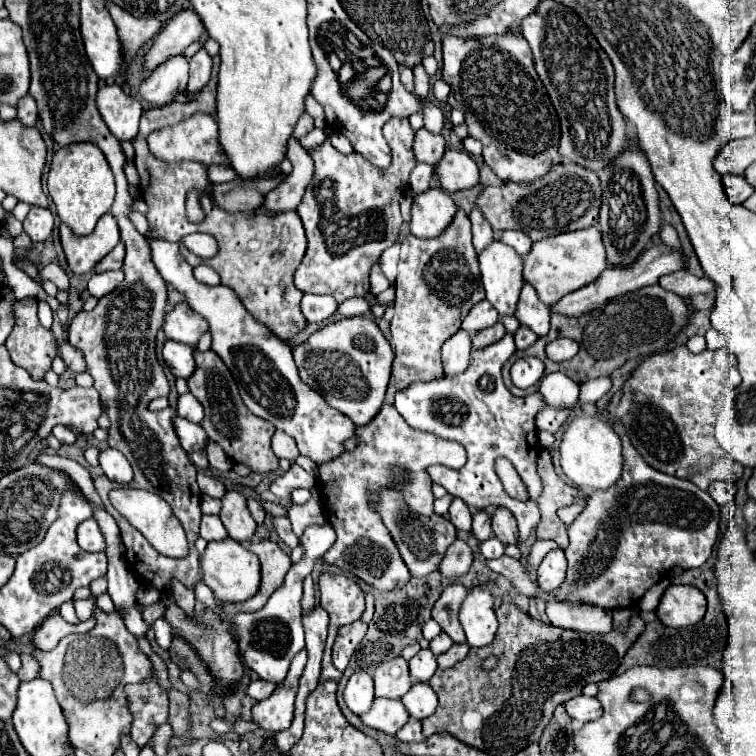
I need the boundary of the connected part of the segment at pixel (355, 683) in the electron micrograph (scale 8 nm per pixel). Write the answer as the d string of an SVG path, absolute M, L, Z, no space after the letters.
M354 672L344 690L344 702L354 714L364 714L372 706L374 700L374 682L372 676L362 672Z

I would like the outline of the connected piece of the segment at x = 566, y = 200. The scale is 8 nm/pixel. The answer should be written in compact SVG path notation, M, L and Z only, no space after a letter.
M564 162L536 182L504 182L496 188L484 188L476 200L476 206L496 232L522 230L532 242L538 242L554 234L572 232L598 224L600 198L602 192L598 174L588 168L580 168L578 164Z

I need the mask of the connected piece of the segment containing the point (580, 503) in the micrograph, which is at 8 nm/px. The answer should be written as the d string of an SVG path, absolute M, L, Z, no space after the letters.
M576 500L572 506L562 508L562 510L558 512L558 516L562 518L562 522L564 522L566 526L570 526L570 524L576 520L576 516L584 510L584 506L586 506L586 500Z

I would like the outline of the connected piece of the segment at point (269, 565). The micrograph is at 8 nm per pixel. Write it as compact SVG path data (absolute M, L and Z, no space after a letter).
M260 540L250 544L250 550L256 550L260 564L262 564L262 584L260 590L254 598L240 602L240 604L228 604L228 614L236 614L236 612L256 612L260 610L268 598L272 596L272 592L276 592L276 588L280 588L284 584L284 576L292 566L290 554L284 552L276 542L270 540Z

